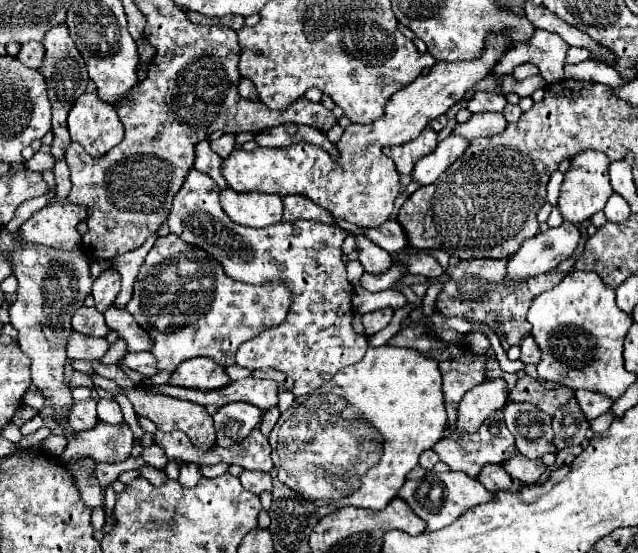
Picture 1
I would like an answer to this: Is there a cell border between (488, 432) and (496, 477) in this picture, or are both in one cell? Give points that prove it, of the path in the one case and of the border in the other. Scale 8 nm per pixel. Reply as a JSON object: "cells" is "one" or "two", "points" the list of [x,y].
{"cells":"two","points":[[477,479],[479,477],[479,474],[481,473],[481,470],[483,469],[483,466],[486,466],[487,464],[502,465]]}

